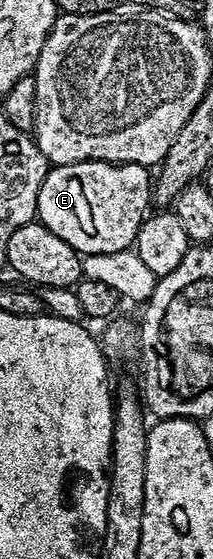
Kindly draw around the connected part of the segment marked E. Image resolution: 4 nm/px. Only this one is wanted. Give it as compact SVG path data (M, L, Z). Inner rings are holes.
M85 160L84 162L76 162L75 164L55 164L47 171L44 182L40 186L40 194L38 195L38 215L37 219L48 230L52 230L52 234L56 234L56 238L64 238L64 242L68 242L68 246L75 248L82 256L91 256L92 254L116 254L117 252L125 252L137 241L138 231L142 225L142 221L148 215L148 209L152 204L152 172L145 164L109 164L103 160Z

